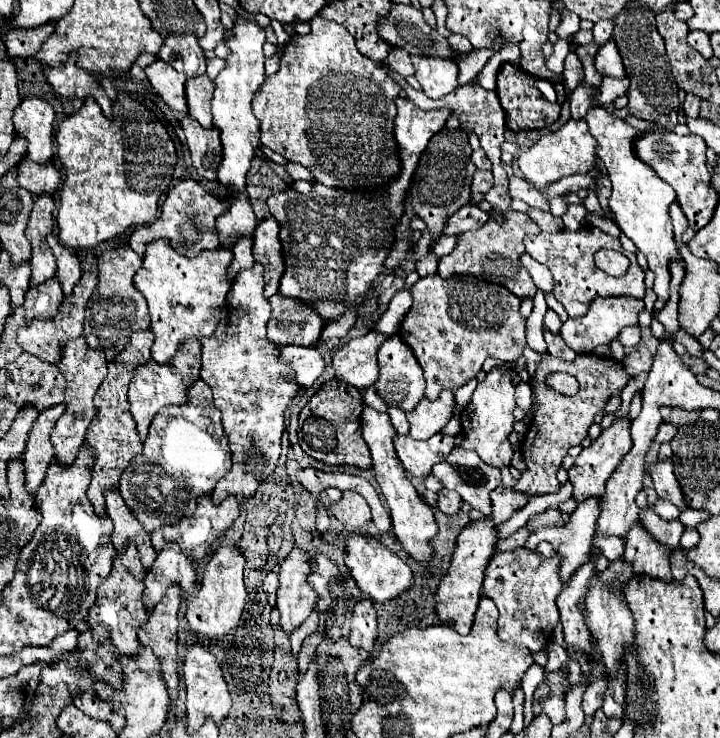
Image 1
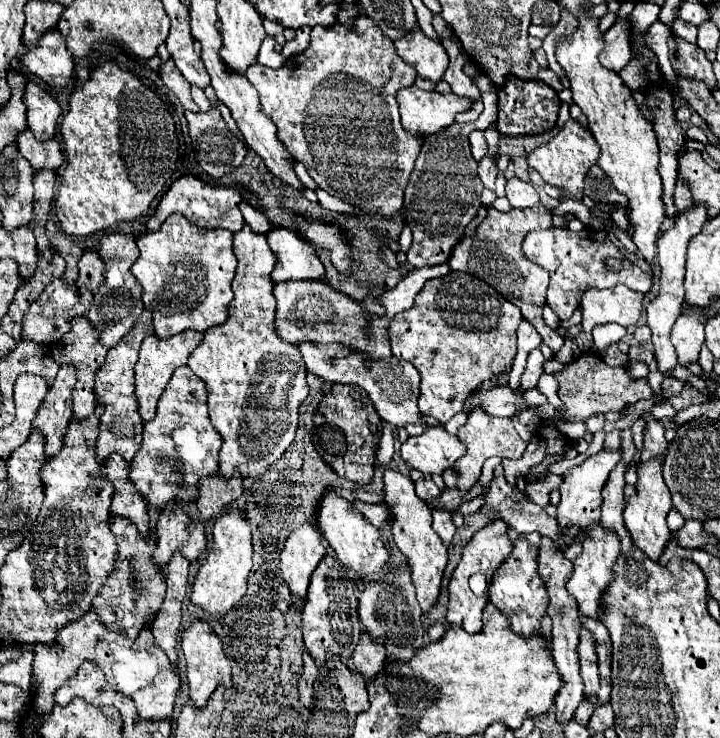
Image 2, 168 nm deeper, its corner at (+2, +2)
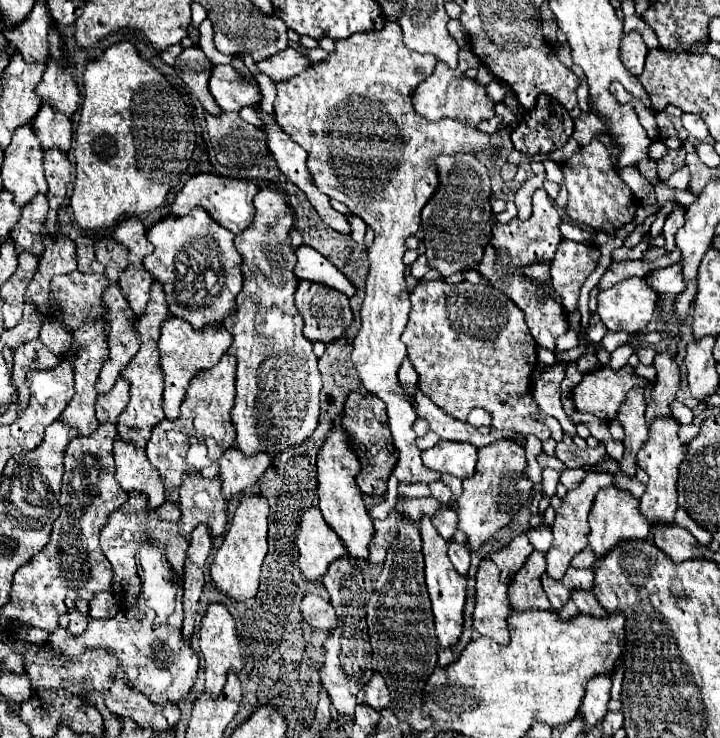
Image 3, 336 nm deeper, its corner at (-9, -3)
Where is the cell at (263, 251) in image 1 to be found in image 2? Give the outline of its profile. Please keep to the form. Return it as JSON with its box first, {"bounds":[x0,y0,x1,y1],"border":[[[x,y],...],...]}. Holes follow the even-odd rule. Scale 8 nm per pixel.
{"bounds":[267,228,325,284],"border":[[[273,228],[267,234],[267,242],[277,256],[275,270],[271,272],[271,280],[275,284],[289,280],[305,280],[305,278],[321,278],[325,274],[321,260],[317,258],[311,244],[299,238],[293,230]]]}

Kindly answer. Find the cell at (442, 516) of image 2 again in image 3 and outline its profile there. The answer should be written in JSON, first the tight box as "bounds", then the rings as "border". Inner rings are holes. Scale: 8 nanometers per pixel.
{"bounds":[450,543,470,577],"border":[[[450,543],[450,561],[452,565],[456,567],[456,571],[460,571],[462,577],[468,575],[468,569],[470,569],[470,553],[464,545],[460,543]]]}

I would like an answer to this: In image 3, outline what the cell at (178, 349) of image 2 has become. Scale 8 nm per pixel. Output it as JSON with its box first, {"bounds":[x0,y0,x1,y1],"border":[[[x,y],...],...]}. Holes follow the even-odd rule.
{"bounds":[158,315,232,419],"border":[[[174,315],[164,319],[158,349],[160,349],[162,371],[164,371],[164,413],[166,413],[166,419],[178,417],[180,403],[184,401],[184,395],[186,395],[190,381],[196,377],[198,371],[206,371],[206,369],[214,367],[220,361],[222,353],[228,351],[230,343],[232,343],[232,335],[224,327],[216,327],[216,331],[196,331],[186,319],[176,319]]]}

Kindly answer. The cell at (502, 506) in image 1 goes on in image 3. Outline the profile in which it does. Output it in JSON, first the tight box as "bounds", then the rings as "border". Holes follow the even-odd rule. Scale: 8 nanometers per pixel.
{"bounds":[560,469,586,489],"border":[[[566,469],[560,477],[560,481],[566,485],[566,489],[574,489],[578,487],[578,483],[584,479],[586,471],[584,469]]]}

